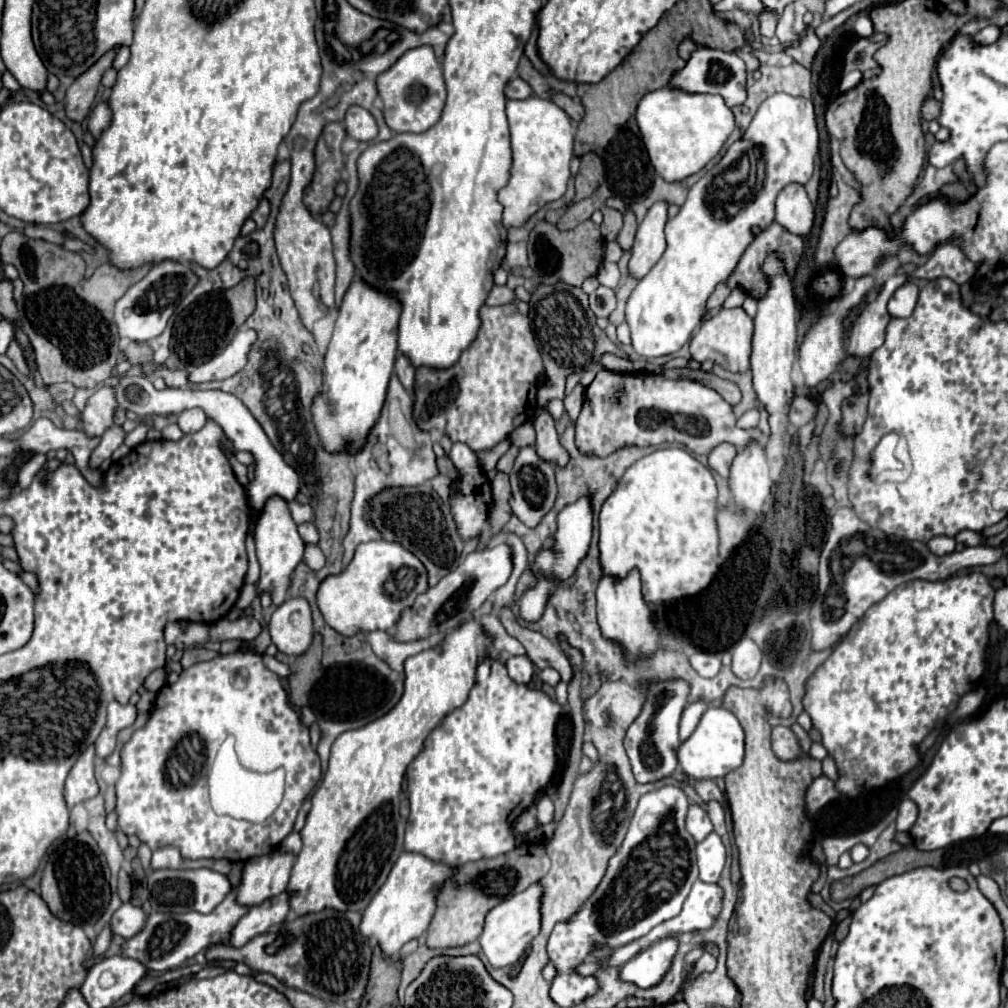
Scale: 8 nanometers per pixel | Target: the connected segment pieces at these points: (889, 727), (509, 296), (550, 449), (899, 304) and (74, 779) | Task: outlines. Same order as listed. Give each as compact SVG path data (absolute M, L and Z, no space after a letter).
M971 572L971 574L963 574L963 576L951 576L943 582L927 582L927 580L911 580L905 582L901 586L897 586L887 598L883 598L879 604L871 606L871 610L867 610L867 614L863 614L863 618L859 622L853 624L853 628L847 632L847 636L833 648L831 656L807 678L805 682L805 696L803 696L803 708L805 712L811 716L813 728L819 730L821 734L821 744L825 746L827 754L835 760L837 766L837 774L839 778L835 780L835 790L841 792L843 796L855 798L865 790L871 788L881 788L887 782L893 782L897 778L901 778L903 774L911 772L919 758L919 744L925 740L925 736L939 724L943 722L957 706L959 700L971 690L976 684L978 686L980 679L985 671L985 650L989 644L989 622L993 618L993 598L995 598L995 590L989 582L989 578L981 572Z
M493 286L485 304L487 306L501 306L501 304L507 304L507 302L513 302L515 300L515 292L509 290L507 286Z
M545 406L535 412L533 426L535 426L535 432L537 432L537 444L535 444L537 454L541 458L547 458L549 462L555 462L555 464L561 464L561 466L567 464L567 452L559 444L555 422L553 422L553 418L551 418L551 414Z
M905 282L905 284L899 286L899 288L895 290L895 294L891 296L887 310L889 310L889 314L891 314L893 318L909 318L911 312L913 312L913 308L915 308L915 304L917 304L917 298L919 298L919 288L917 288L917 284Z
M89 746L79 756L79 760L75 762L75 766L71 768L65 780L65 800L69 808L83 800L93 798L99 792L95 776L93 776L93 758L95 758L95 746Z

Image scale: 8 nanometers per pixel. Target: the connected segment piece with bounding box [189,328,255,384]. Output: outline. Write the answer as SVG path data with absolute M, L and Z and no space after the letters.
M241 328L233 338L233 342L219 356L189 370L189 382L203 384L235 376L247 364L247 350L251 342L255 342L255 332Z

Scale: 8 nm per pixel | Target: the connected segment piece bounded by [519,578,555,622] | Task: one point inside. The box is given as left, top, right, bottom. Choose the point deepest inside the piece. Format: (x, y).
(532, 603)

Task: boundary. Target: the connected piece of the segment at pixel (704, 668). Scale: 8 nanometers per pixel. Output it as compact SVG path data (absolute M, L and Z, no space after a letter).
M695 652L693 656L689 656L689 662L691 662L691 666L695 668L695 672L699 674L699 676L707 676L707 678L711 678L711 676L715 676L717 672L719 672L719 668L721 668L721 660L715 656L715 654L711 654L711 652Z

